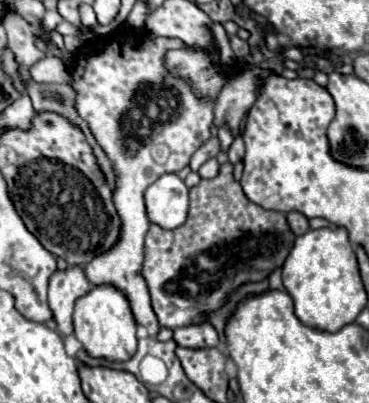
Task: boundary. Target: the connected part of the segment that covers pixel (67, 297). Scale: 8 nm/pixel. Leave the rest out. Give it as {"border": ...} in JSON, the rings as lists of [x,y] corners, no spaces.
{"border":[[[68,268],[66,272],[58,270],[50,278],[50,288],[48,288],[48,304],[54,314],[54,320],[58,324],[58,332],[62,338],[72,334],[72,312],[74,304],[84,292],[88,292],[92,284],[86,280],[82,268]]]}

